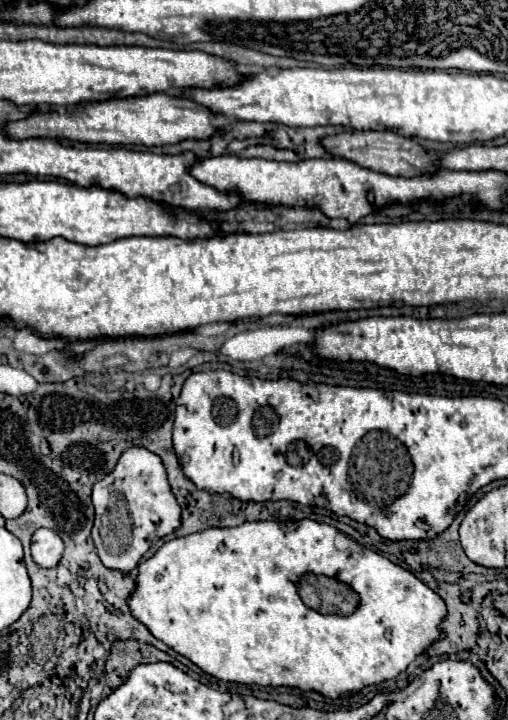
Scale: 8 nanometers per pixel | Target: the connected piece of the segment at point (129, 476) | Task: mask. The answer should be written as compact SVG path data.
M132 446L124 450L120 460L116 462L116 468L92 486L92 504L96 510L92 540L94 540L94 546L98 550L102 564L112 570L130 572L156 540L174 532L180 526L180 506L176 504L176 498L172 496L172 490L166 478L166 468L160 456L140 446Z

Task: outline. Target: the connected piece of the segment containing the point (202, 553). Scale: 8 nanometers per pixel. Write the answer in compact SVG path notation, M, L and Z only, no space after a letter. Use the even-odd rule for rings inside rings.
M306 518L306 520L300 520L300 522L288 522L288 524L280 524L280 522L274 522L274 520L244 522L244 524L236 526L236 528L208 528L208 530L202 530L202 532L194 532L194 534L182 536L182 538L168 540L166 544L162 544L156 550L154 556L150 556L146 562L140 564L136 592L132 592L132 596L128 596L130 612L132 612L132 616L136 616L136 620L140 620L154 634L154 638L158 638L168 648L172 648L178 654L192 660L200 670L204 670L206 674L210 674L214 678L228 680L228 682L240 682L240 684L260 684L260 686L296 686L300 690L316 690L316 692L320 692L320 694L324 694L328 698L354 694L364 686L396 678L434 640L444 638L444 634L440 632L438 626L446 616L446 604L434 590L430 590L426 584L422 584L412 572L408 572L402 566L390 562L388 558L384 558L384 556L380 556L380 554L376 554L376 552L372 552L368 548L362 548L356 542L350 546L350 550L336 548L336 536L338 534L340 532L336 532L336 528ZM306 572L332 576L332 578L348 584L360 596L360 608L356 612L352 612L352 616L348 616L348 620L338 620L336 616L320 616L318 612L304 606L298 592L296 592L296 582Z

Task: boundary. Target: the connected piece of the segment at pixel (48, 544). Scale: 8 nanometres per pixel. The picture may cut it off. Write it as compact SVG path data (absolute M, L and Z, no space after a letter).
M38 528L32 534L32 558L38 566L54 568L62 558L62 538L50 528Z

